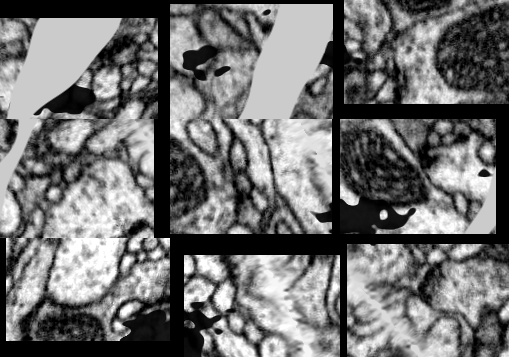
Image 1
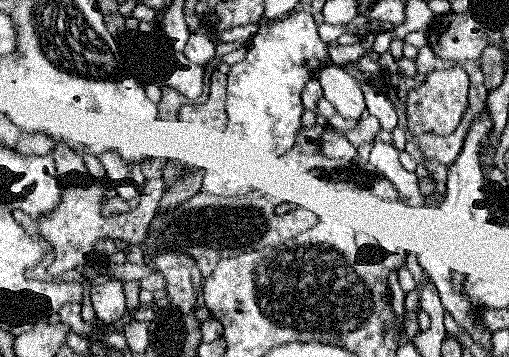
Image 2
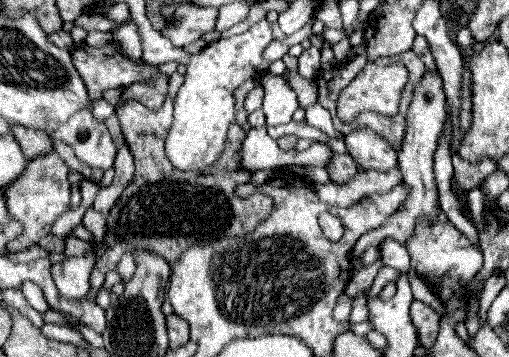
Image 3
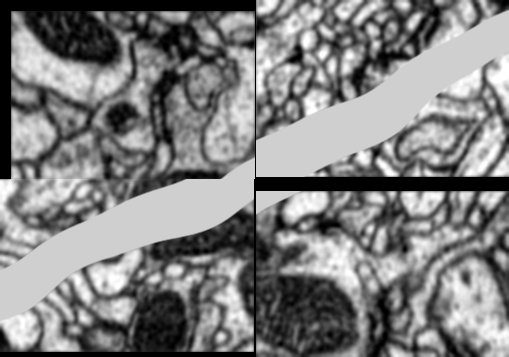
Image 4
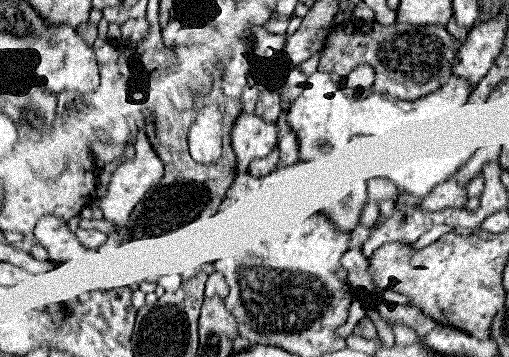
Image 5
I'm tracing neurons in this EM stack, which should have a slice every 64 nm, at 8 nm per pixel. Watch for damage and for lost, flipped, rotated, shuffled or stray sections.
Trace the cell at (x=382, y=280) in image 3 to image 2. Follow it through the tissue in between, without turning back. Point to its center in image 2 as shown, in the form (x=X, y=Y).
(x=412, y=328)

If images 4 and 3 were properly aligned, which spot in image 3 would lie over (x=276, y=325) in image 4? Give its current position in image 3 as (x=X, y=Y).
(x=242, y=302)

